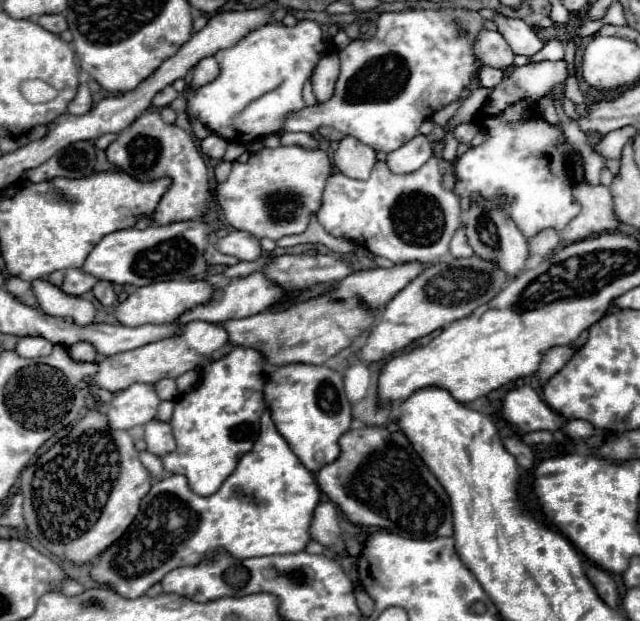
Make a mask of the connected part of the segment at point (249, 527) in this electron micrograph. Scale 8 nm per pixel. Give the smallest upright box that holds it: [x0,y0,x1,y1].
[91,408,321,598]

